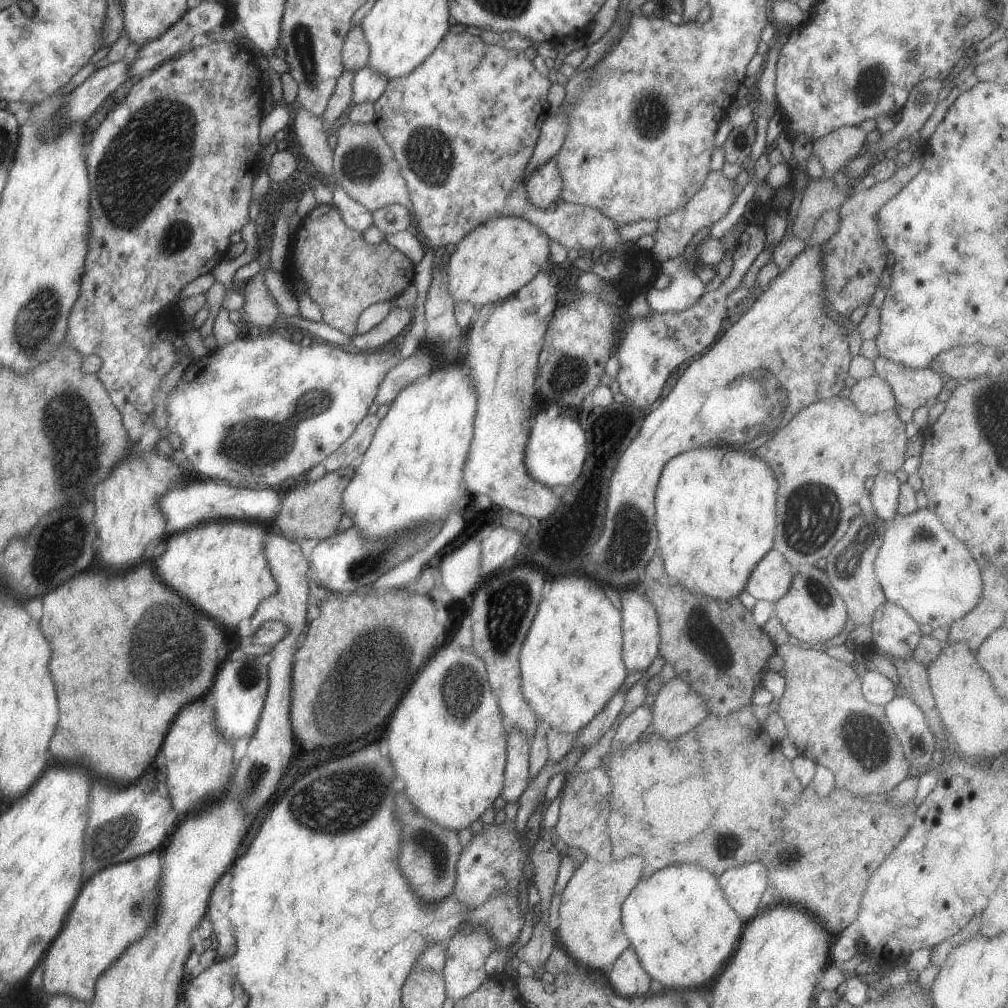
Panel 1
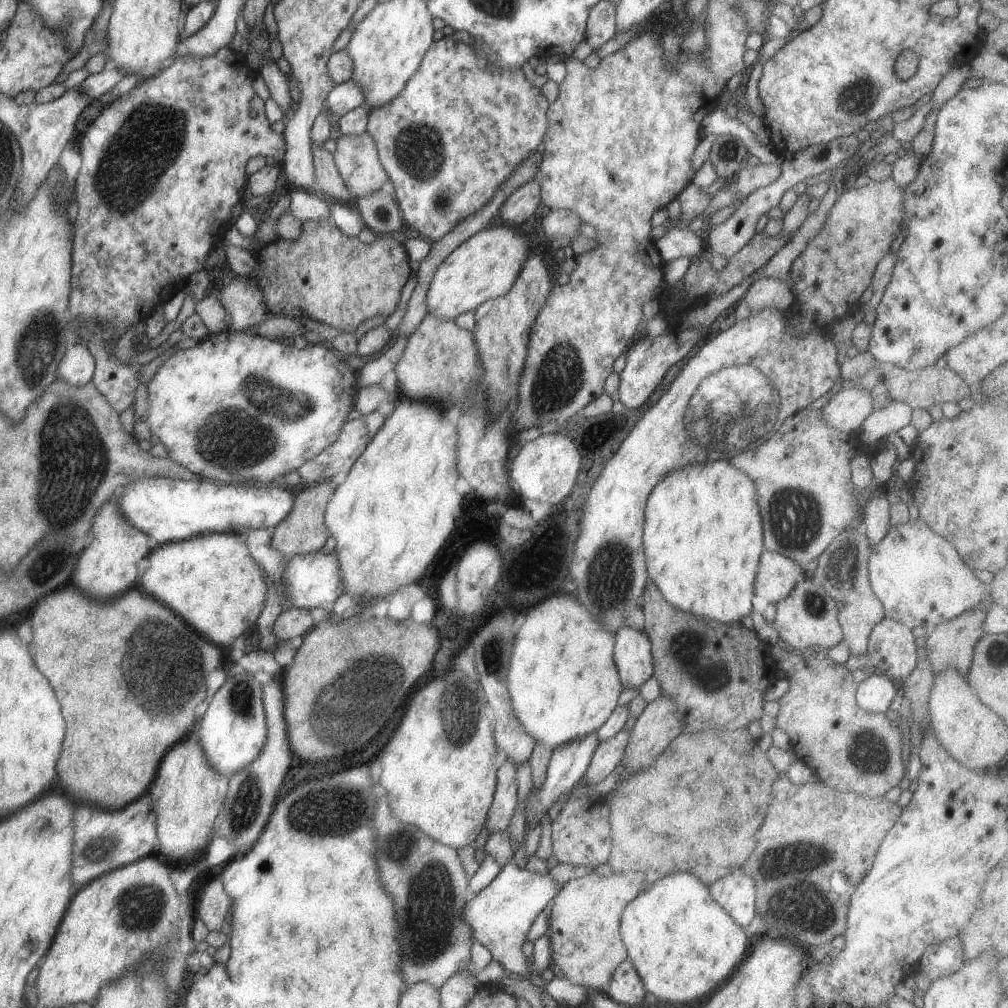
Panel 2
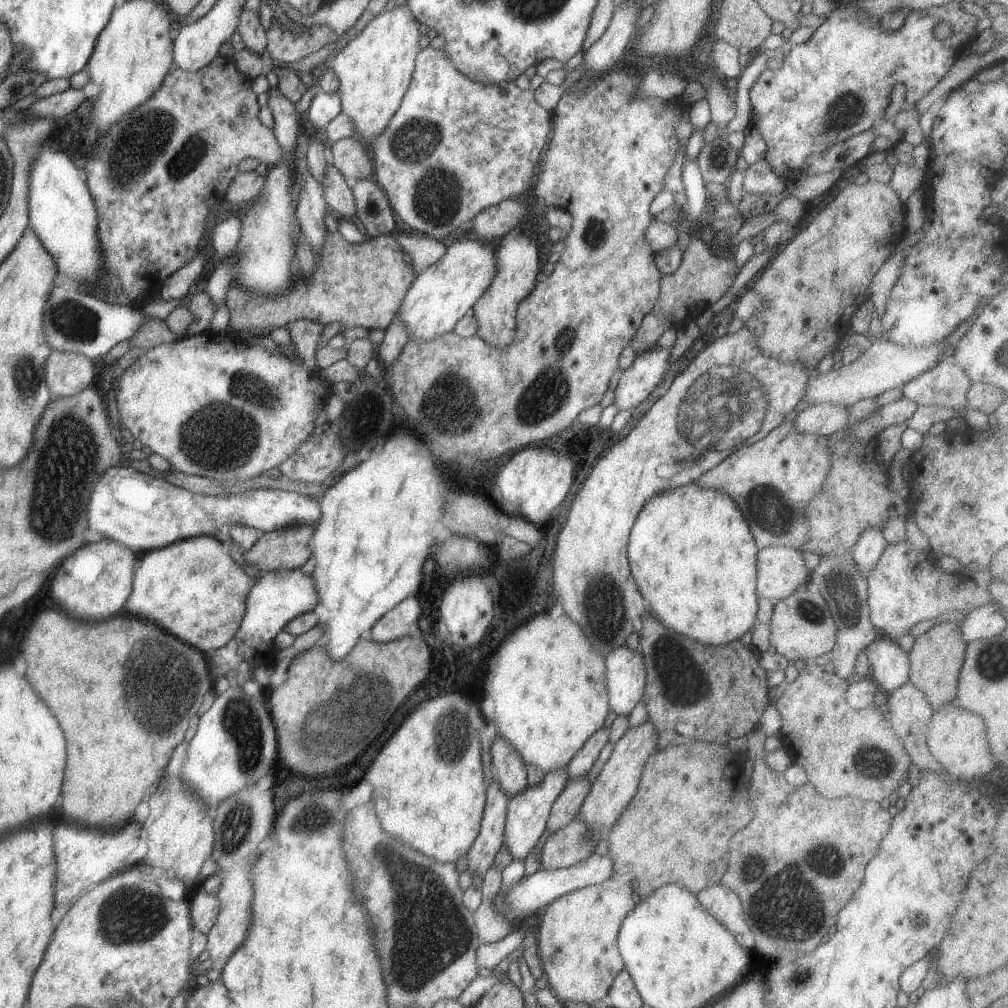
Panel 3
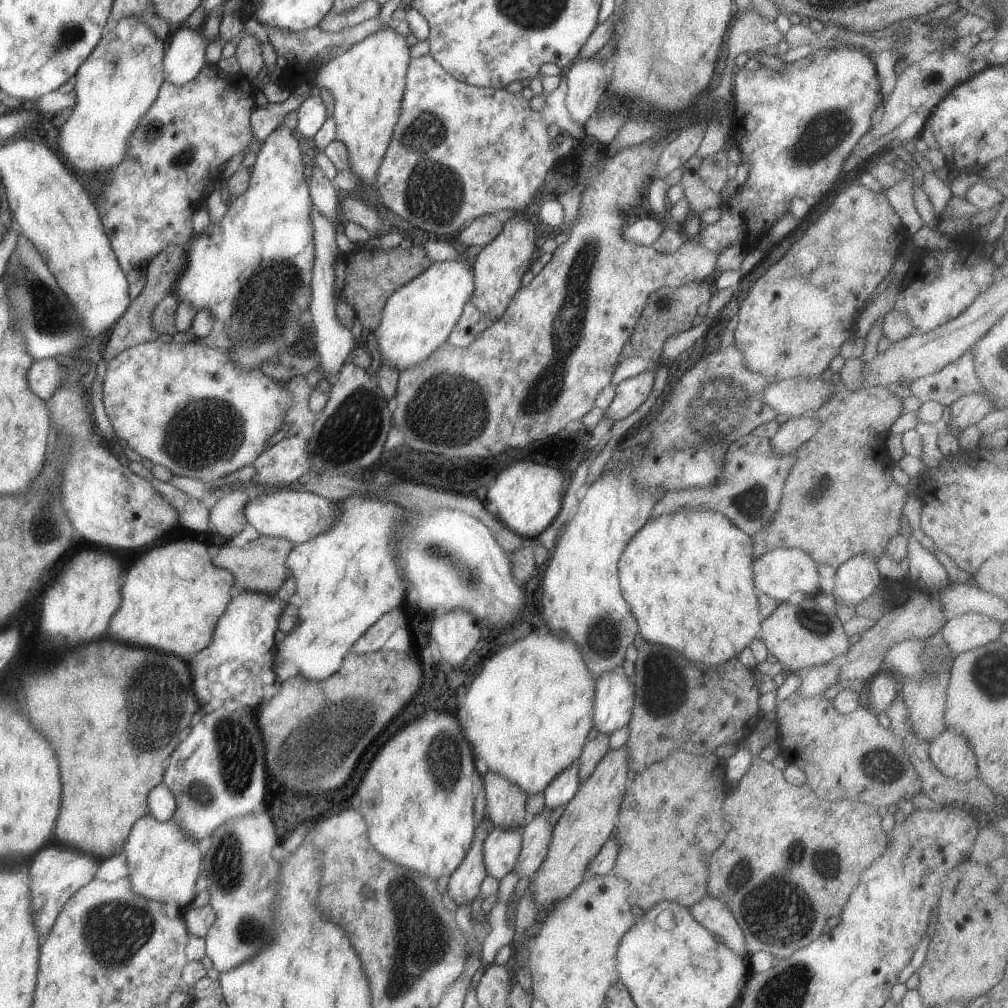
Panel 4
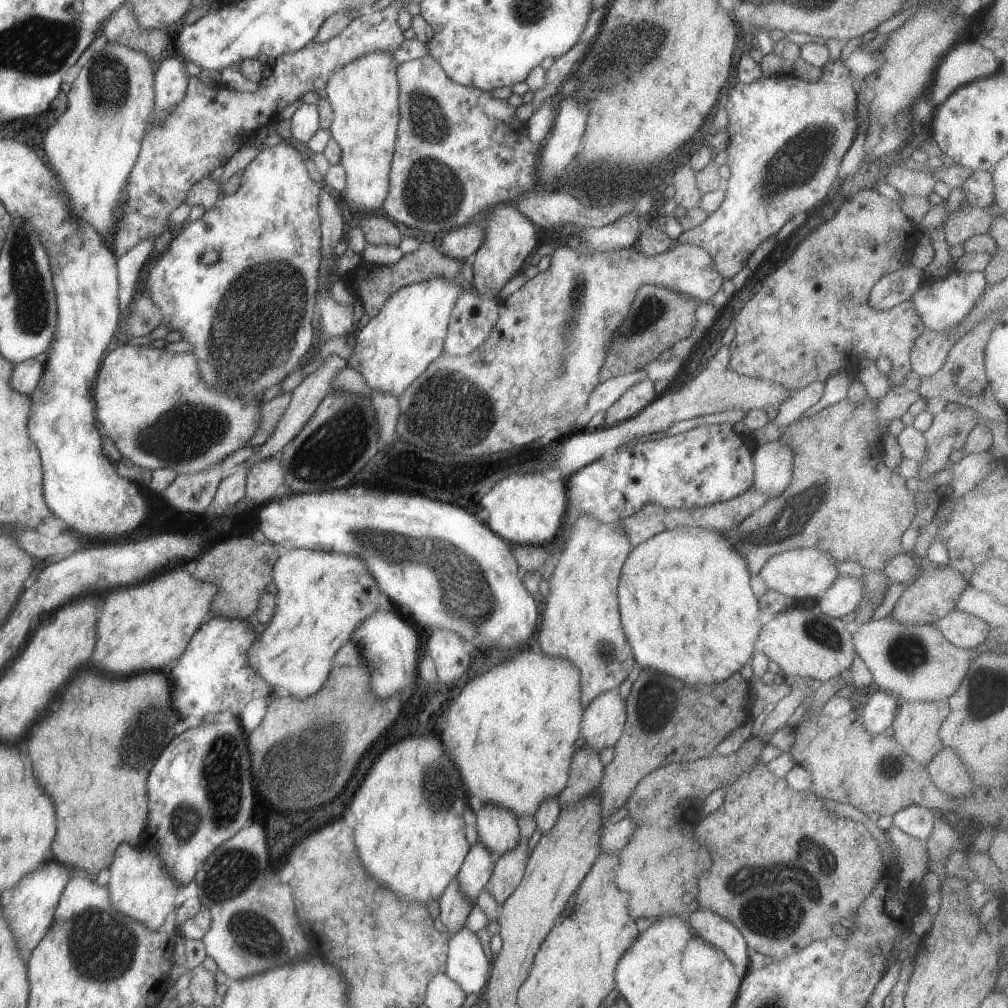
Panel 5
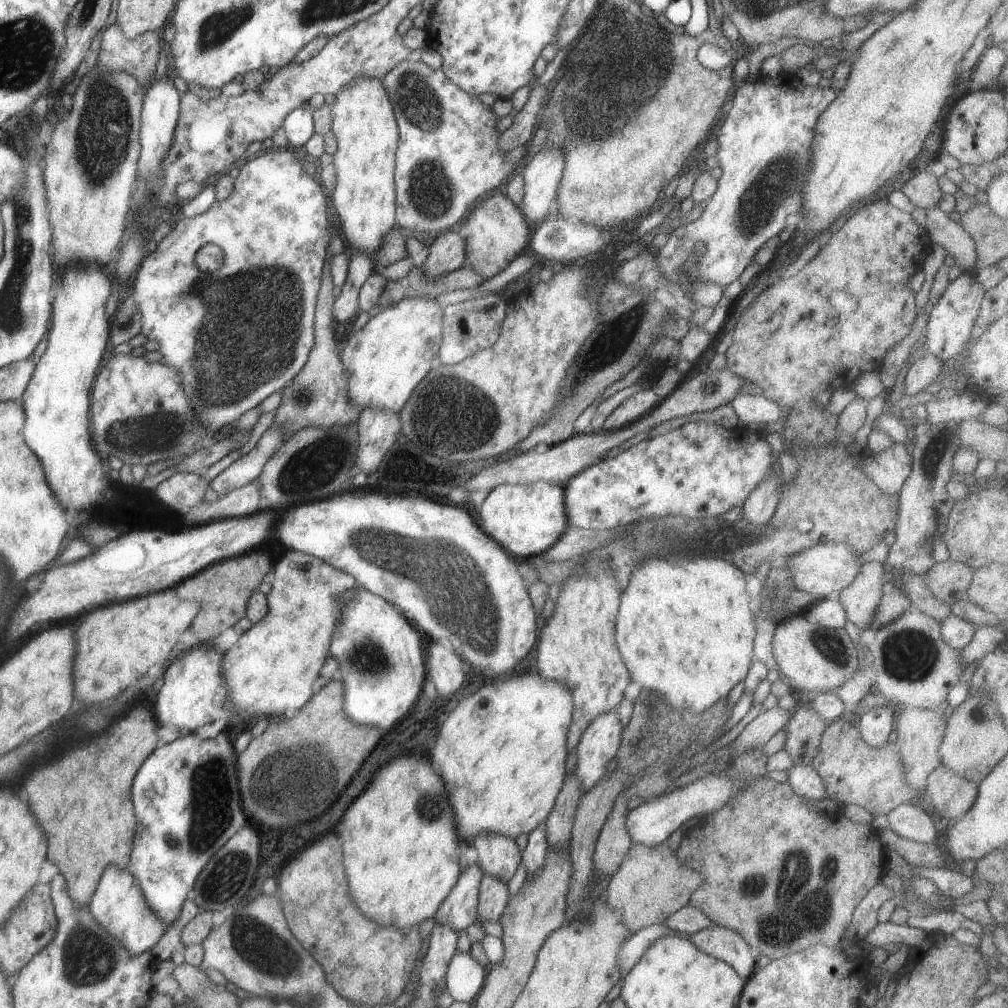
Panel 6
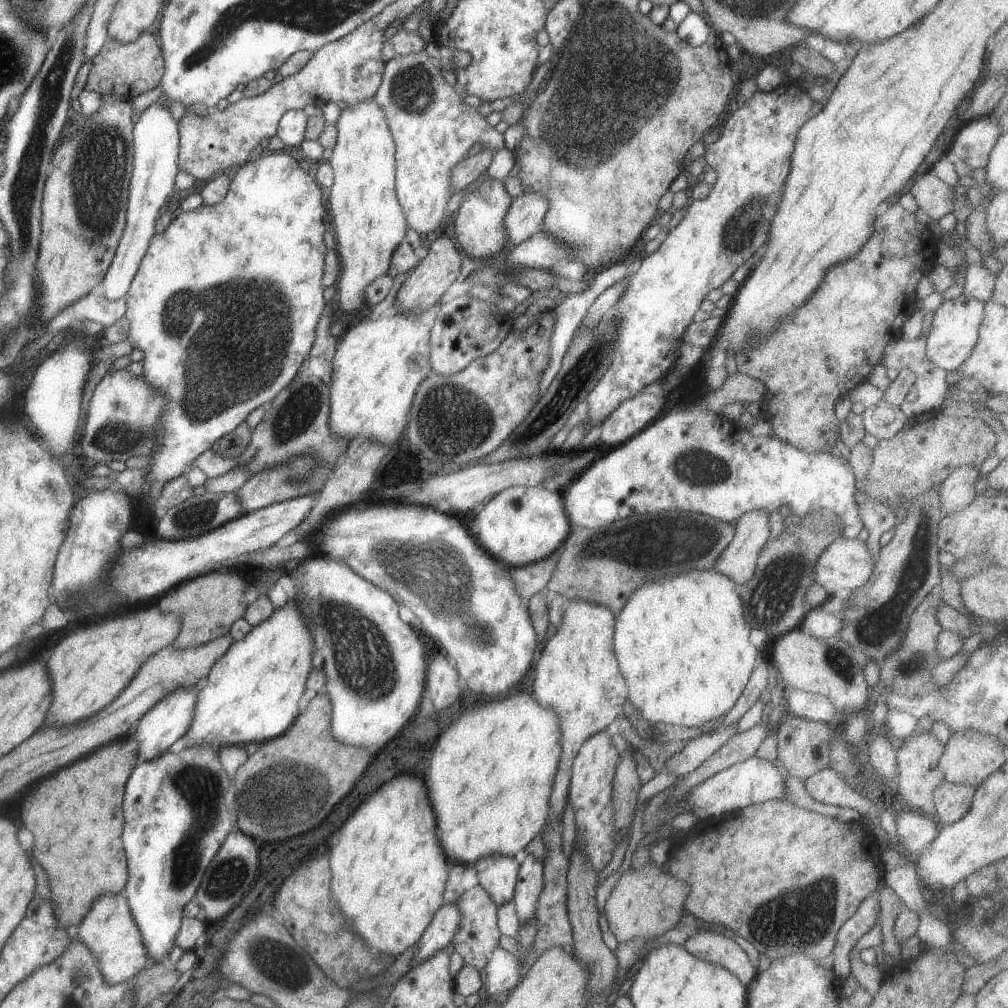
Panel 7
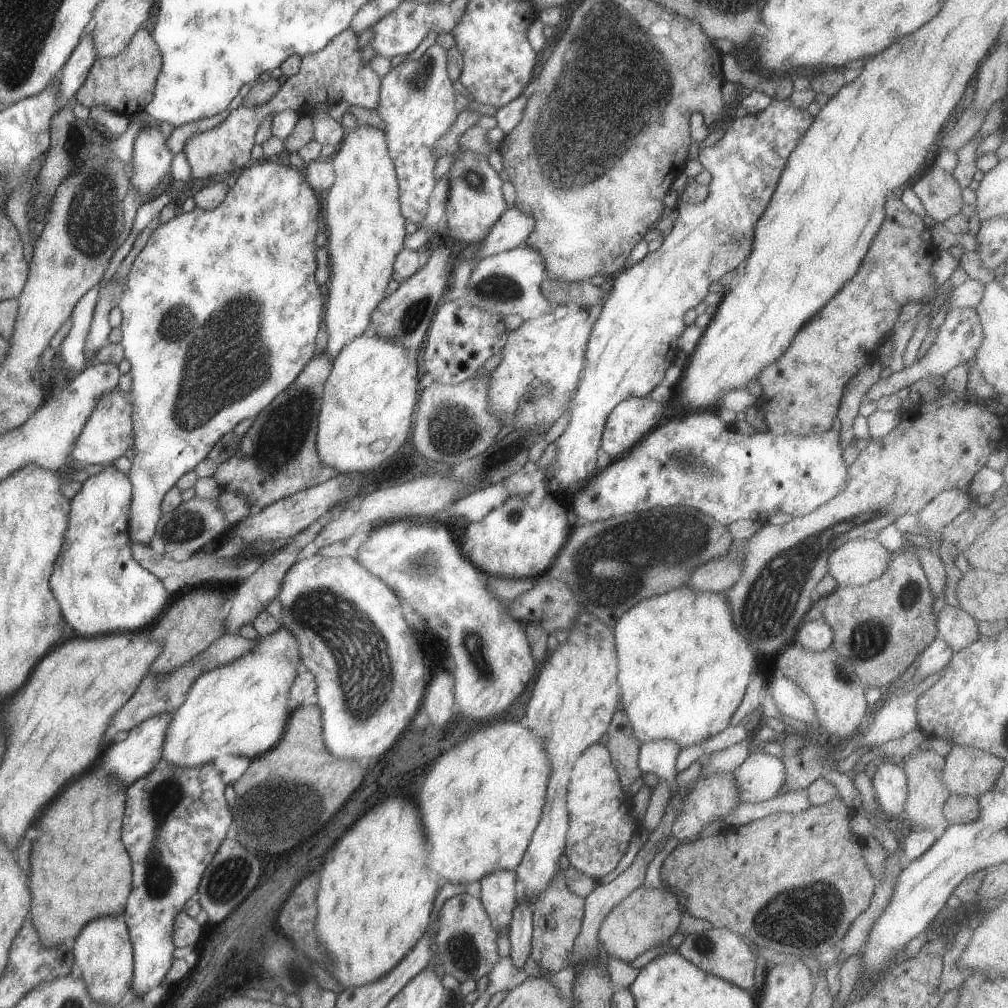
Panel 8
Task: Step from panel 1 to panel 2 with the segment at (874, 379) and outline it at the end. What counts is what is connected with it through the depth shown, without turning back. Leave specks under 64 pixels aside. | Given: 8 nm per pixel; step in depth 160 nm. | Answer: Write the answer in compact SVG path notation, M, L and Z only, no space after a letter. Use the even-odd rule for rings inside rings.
M846 387L835 394L829 404L820 410L831 427L853 435L876 408L873 406L875 394L862 387Z

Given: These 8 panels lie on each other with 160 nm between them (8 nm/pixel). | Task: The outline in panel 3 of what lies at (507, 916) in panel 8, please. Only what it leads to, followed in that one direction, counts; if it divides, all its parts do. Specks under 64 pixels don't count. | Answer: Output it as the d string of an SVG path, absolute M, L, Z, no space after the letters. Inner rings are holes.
M502 736L495 737L490 751L491 760L496 766L496 782L503 786L511 798L528 787L526 764Z

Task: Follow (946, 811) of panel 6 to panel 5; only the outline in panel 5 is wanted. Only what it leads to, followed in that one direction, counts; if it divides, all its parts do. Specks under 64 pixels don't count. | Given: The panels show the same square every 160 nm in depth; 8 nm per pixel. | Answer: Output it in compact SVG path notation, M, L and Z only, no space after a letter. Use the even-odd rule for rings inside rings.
M943 747L926 767L932 782L950 796L964 797L975 787L965 762L950 747Z

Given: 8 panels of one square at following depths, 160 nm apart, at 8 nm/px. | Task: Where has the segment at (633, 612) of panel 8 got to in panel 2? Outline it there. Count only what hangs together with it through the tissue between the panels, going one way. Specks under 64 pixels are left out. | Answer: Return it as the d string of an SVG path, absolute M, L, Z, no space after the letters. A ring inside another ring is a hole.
M729 458L674 469L662 477L649 494L643 545L649 579L670 604L684 612L712 618L722 624L740 622L752 610L759 558L765 550L761 508L758 508L754 479L736 468Z

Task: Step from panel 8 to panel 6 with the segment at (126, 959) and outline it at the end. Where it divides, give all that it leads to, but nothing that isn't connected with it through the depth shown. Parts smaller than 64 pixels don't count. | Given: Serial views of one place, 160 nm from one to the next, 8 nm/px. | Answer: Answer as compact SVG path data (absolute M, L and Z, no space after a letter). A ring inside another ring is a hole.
M108 866L88 905L97 921L109 933L118 937L118 940L125 944L131 955L151 950L167 928L167 924L149 905L137 878L128 870L128 867Z

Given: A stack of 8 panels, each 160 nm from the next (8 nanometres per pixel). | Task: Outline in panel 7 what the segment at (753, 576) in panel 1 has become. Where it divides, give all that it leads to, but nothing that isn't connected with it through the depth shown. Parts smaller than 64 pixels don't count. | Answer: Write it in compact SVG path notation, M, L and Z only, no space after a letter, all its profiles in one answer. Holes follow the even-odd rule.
M838 536L820 553L814 567L814 580L820 584L829 594L829 597L841 595L843 593L852 593L866 584L872 576L876 554L866 546L866 542L857 538L848 539L846 536Z

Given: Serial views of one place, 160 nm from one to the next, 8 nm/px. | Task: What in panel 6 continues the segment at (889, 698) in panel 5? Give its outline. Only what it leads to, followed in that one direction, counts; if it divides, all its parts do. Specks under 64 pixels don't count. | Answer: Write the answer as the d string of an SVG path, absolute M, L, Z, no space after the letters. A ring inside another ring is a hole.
M878 705L866 709L857 717L860 736L871 746L881 747L888 742L895 728L897 710L890 705Z

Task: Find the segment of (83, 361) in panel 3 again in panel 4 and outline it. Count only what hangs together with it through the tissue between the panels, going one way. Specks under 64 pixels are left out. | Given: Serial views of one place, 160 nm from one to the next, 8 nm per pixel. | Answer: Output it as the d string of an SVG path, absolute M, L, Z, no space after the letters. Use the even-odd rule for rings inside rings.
M54 357L36 359L27 378L34 392L48 402L68 375L67 367Z

